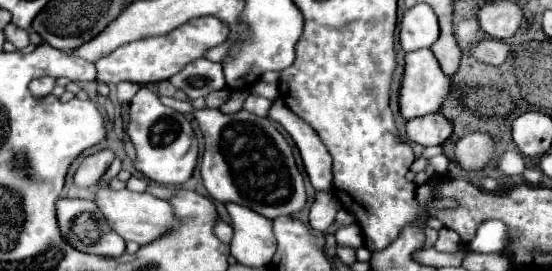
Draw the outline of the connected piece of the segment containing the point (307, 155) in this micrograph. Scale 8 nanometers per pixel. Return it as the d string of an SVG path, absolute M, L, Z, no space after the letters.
M282 100L272 104L268 118L282 124L284 130L296 142L314 190L330 192L332 190L332 158L326 146L320 142L318 134L308 124L304 124L296 114L292 114L292 110L288 110L288 106Z

